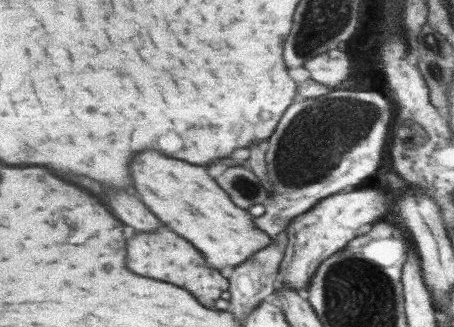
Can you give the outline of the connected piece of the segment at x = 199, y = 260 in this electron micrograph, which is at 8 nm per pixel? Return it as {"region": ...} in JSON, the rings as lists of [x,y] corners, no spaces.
{"region":[[[159,228],[153,234],[137,234],[135,238],[131,238],[127,262],[129,270],[133,270],[135,274],[181,286],[189,290],[203,306],[209,308],[215,308],[215,302],[221,298],[221,294],[231,287],[229,278],[221,276],[217,268],[209,266],[207,258],[201,254],[199,248],[169,228]]]}

